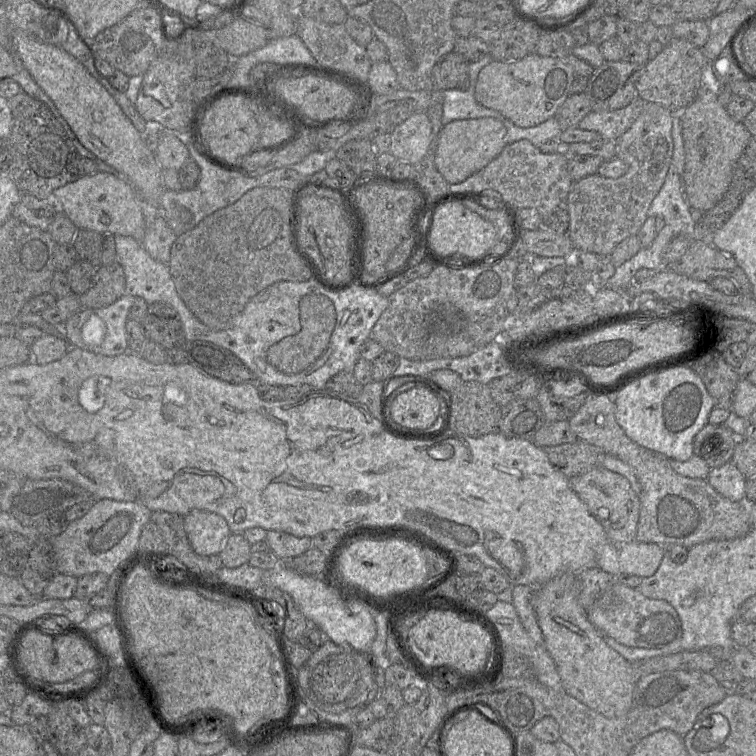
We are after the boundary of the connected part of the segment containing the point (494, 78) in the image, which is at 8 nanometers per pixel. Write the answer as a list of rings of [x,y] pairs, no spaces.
[[[536,52],[516,61],[492,60],[478,74],[474,97],[477,103],[498,111],[518,127],[535,127],[556,117],[570,95],[574,75],[565,59],[545,57]]]

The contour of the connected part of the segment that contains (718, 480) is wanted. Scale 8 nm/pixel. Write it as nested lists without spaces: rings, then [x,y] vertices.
[[[730,461],[712,468],[707,477],[709,484],[723,497],[733,502],[746,499],[746,478]]]

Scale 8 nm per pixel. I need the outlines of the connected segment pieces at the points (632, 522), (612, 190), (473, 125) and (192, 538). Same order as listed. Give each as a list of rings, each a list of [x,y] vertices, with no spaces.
[[[604,467],[569,478],[571,489],[586,505],[589,513],[602,525],[609,542],[622,545],[635,540],[640,514],[640,498],[622,475]]]
[[[643,103],[643,109],[633,124],[614,141],[615,157],[627,165],[627,172],[619,178],[593,174],[574,181],[566,198],[568,237],[574,251],[590,252],[600,258],[608,258],[621,241],[637,235],[672,163],[672,126],[675,114],[679,113],[672,113],[660,104]]]
[[[494,118],[458,119],[442,126],[434,164],[449,185],[463,182],[487,166],[505,147],[506,127]]]
[[[193,509],[183,522],[189,543],[200,556],[219,554],[231,534],[226,520],[214,512]]]

